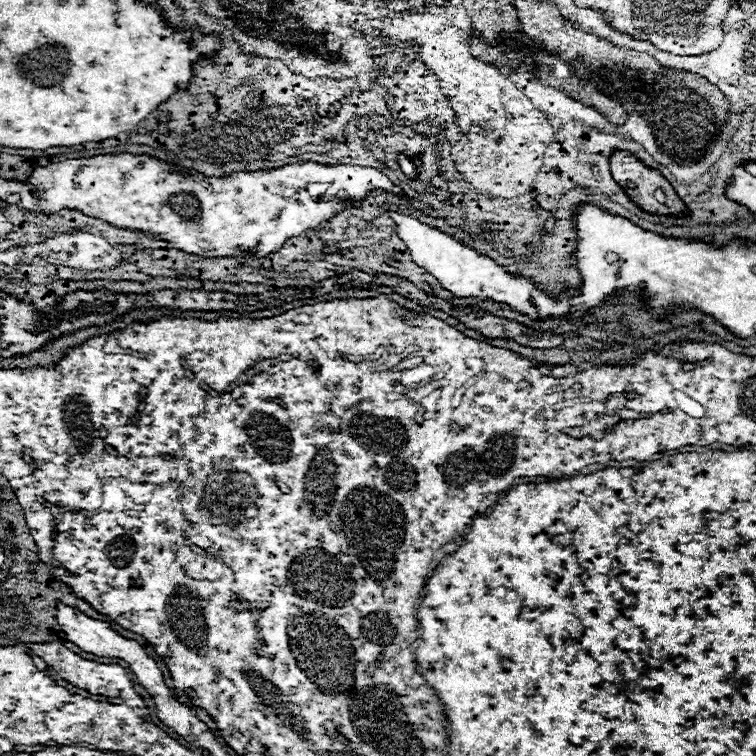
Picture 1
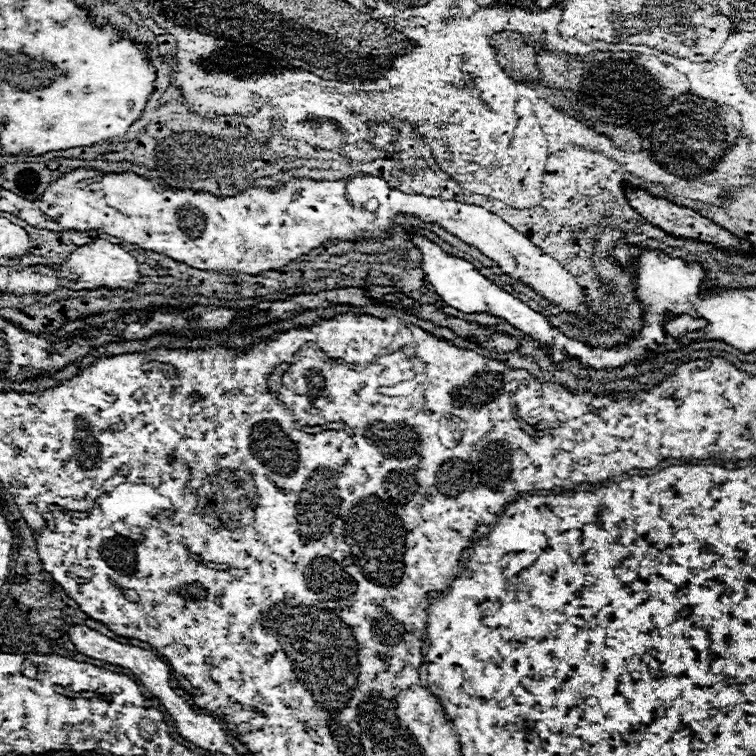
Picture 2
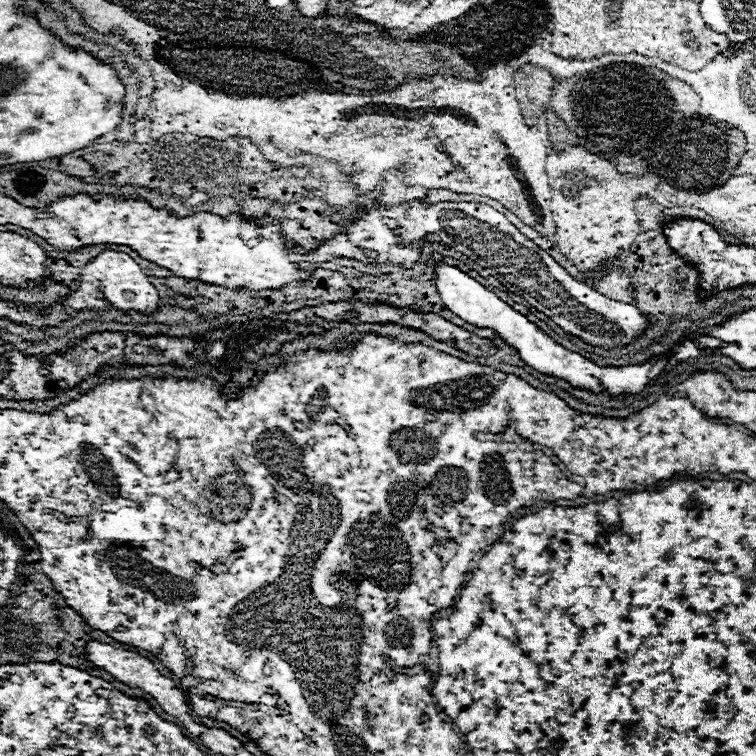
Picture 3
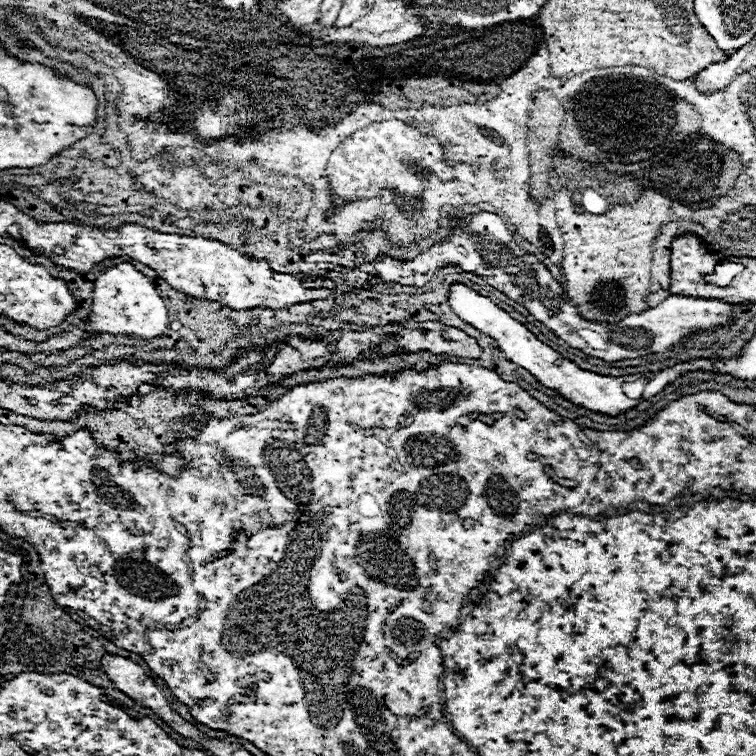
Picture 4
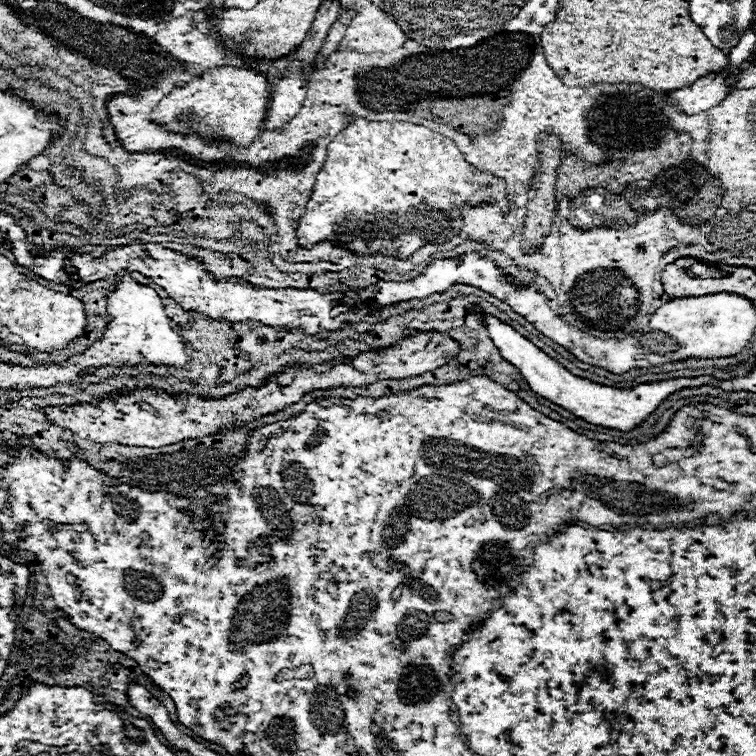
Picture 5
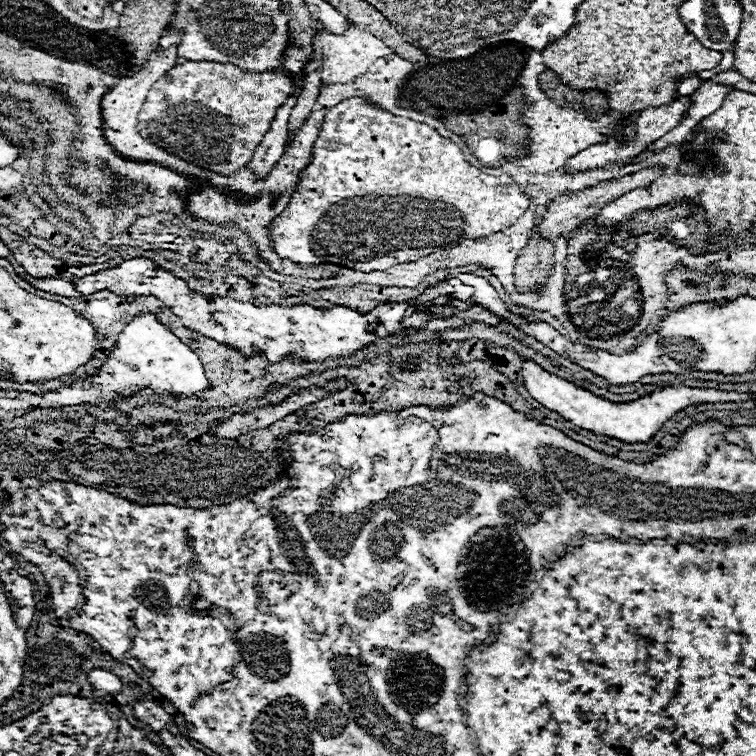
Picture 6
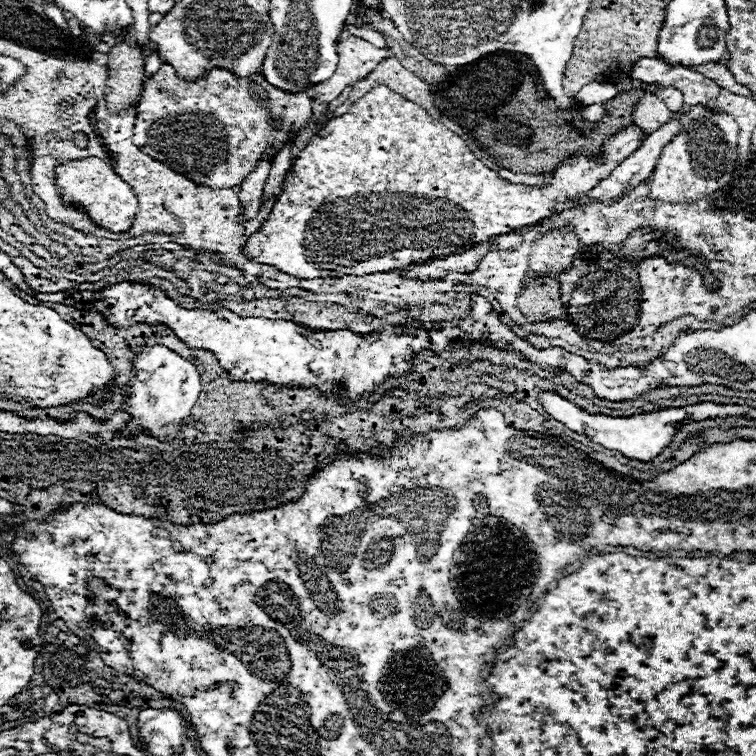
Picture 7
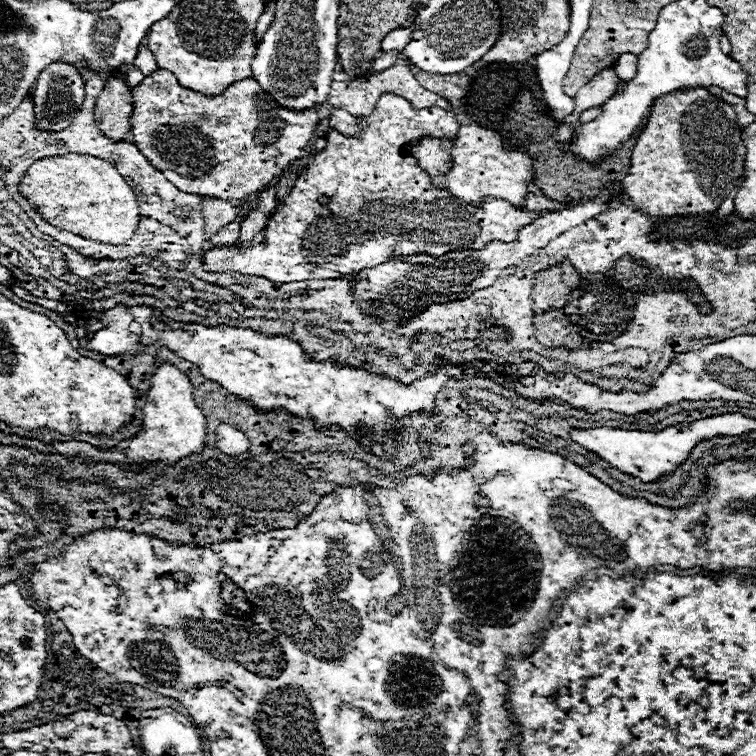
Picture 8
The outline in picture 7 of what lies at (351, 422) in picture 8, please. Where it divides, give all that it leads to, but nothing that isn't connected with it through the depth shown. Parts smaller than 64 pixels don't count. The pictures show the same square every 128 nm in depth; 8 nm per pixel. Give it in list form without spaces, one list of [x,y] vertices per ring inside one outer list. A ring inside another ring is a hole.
[[[124,280],[124,282],[118,282],[118,284],[112,284],[112,286],[104,286],[102,290],[96,290],[96,292],[90,292],[90,290],[82,290],[80,292],[82,296],[86,294],[86,296],[96,296],[98,300],[102,300],[104,304],[108,304],[108,306],[112,306],[112,310],[118,314],[118,320],[114,320],[114,324],[116,326],[124,326],[124,328],[128,328],[128,326],[132,326],[132,324],[136,324],[136,322],[150,322],[150,324],[166,324],[168,328],[172,328],[174,330],[174,334],[186,344],[186,346],[190,346],[190,348],[204,348],[204,350],[210,350],[210,352],[214,352],[216,354],[216,358],[218,358],[218,362],[220,362],[220,366],[222,368],[226,368],[228,372],[230,372],[230,376],[234,378],[234,380],[256,380],[256,382],[262,382],[262,380],[266,380],[266,382],[272,382],[272,384],[276,384],[276,386],[288,386],[288,388],[298,388],[298,386],[318,386],[322,392],[330,392],[332,390],[332,384],[336,384],[336,382],[340,382],[340,380],[344,380],[346,384],[346,392],[348,392],[348,398],[350,400],[356,400],[356,398],[360,398],[364,392],[374,392],[374,388],[380,384],[380,382],[384,382],[388,376],[400,376],[400,374],[406,374],[408,370],[410,370],[410,352],[412,352],[412,342],[418,342],[418,340],[410,340],[408,336],[392,336],[392,340],[388,338],[388,340],[384,340],[386,336],[384,334],[370,334],[368,338],[362,338],[362,336],[358,336],[358,334],[354,334],[350,328],[342,328],[342,330],[308,330],[308,328],[304,328],[302,324],[296,324],[296,322],[292,322],[292,320],[270,320],[270,318],[264,318],[264,316],[256,316],[256,318],[242,318],[242,316],[238,316],[236,312],[232,312],[232,310],[228,310],[228,308],[216,308],[216,310],[188,310],[188,308],[182,308],[182,306],[178,306],[162,288],[158,288],[158,286],[154,286],[154,284],[150,284],[150,282],[130,282],[130,280]]]

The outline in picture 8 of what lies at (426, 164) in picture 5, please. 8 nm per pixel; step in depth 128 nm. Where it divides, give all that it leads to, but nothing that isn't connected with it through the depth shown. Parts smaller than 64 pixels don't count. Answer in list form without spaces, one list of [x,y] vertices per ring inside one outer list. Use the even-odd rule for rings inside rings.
[[[384,92],[370,116],[356,118],[360,132],[352,138],[340,134],[336,128],[328,128],[328,144],[322,152],[310,152],[306,158],[304,174],[300,174],[282,200],[280,208],[268,220],[264,228],[264,240],[250,248],[214,248],[204,256],[206,270],[234,270],[252,276],[264,276],[272,282],[300,282],[314,278],[344,278],[354,274],[356,270],[366,270],[378,266],[380,262],[388,262],[392,256],[408,256],[408,254],[430,254],[444,256],[452,250],[480,250],[492,240],[514,242],[518,230],[532,222],[542,212],[520,210],[502,198],[484,198],[480,206],[466,204],[460,198],[448,194],[448,190],[438,188],[430,174],[420,168],[418,160],[412,154],[402,154],[404,144],[420,142],[424,136],[430,138],[450,138],[458,136],[456,116],[444,112],[438,106],[416,110],[412,104],[398,94]],[[318,196],[328,196],[328,208],[318,204]]]

